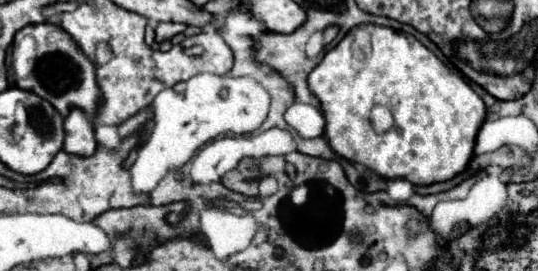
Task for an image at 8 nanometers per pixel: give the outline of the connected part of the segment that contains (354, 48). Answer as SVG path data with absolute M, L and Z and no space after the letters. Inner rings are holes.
M357 25L337 47L325 53L307 81L313 95L321 101L327 121L325 139L337 155L361 163L383 179L405 179L413 185L443 183L469 169L477 133L487 117L485 103L461 75L453 73L413 35L379 25ZM375 105L385 105L393 113L395 123L385 133L375 133L371 125L369 115Z

